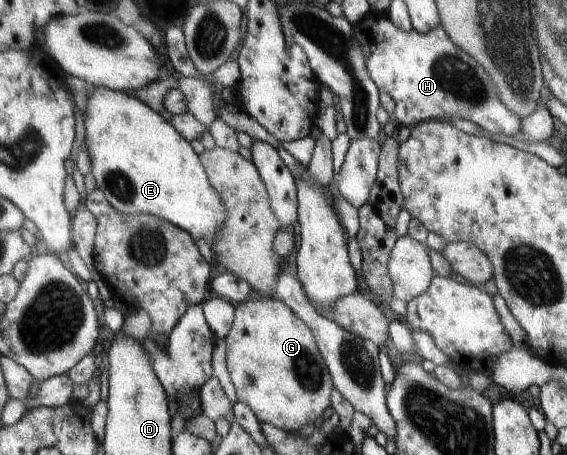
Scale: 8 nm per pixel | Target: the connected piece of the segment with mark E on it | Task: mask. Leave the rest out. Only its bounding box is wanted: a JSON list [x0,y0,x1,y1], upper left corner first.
[83,86,227,247]

